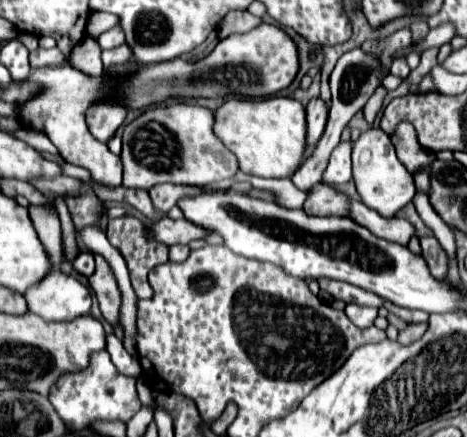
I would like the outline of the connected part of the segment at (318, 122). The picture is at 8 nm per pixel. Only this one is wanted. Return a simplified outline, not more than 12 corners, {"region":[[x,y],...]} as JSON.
{"region":[[321,98],[307,104],[307,148],[313,150],[327,124]]}

